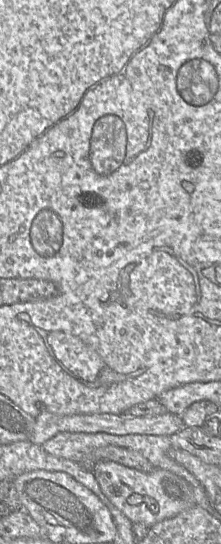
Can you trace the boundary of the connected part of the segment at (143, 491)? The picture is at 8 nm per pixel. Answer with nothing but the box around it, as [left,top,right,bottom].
[93,460,197,528]

